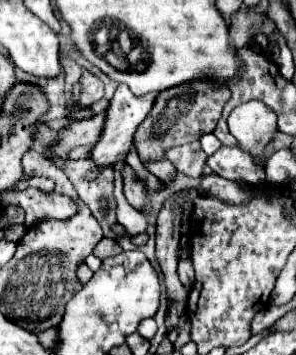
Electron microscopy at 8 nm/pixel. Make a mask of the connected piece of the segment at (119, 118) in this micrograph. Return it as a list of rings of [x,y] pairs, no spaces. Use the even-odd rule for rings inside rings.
[[[119,85],[113,99],[109,101],[109,109],[105,113],[105,123],[103,123],[103,129],[101,129],[101,135],[95,143],[95,147],[91,149],[89,153],[89,159],[97,165],[115,165],[117,161],[125,161],[131,145],[133,145],[133,135],[137,131],[137,125],[147,117],[147,113],[151,111],[153,107],[153,101],[155,101],[155,95],[157,93],[151,93],[151,95],[141,95],[141,97],[133,97],[131,95],[131,89],[129,87],[123,87]]]

